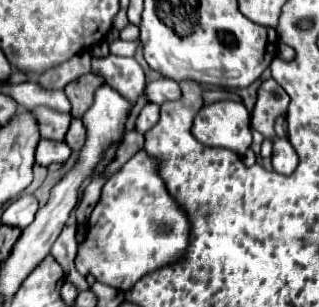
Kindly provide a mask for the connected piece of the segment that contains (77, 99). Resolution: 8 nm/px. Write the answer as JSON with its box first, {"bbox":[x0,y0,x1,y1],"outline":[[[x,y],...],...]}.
{"bbox":[65,73,105,117],"outline":[[[89,73],[65,87],[65,95],[69,97],[69,101],[73,105],[73,109],[71,109],[73,117],[83,117],[83,113],[93,103],[93,95],[95,95],[97,87],[101,87],[101,85],[105,85],[105,79],[97,73]]]}

